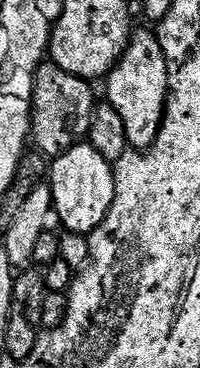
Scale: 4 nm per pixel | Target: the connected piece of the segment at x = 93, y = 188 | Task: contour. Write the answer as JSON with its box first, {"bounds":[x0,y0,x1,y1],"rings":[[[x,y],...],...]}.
{"bounds":[50,143,115,235],"rings":[[[84,143],[74,145],[69,151],[65,151],[60,157],[50,162],[51,194],[55,204],[53,213],[64,226],[68,233],[81,233],[89,235],[109,215],[109,207],[113,207],[113,195],[115,194],[115,170],[112,162],[105,160],[91,146]]]}

